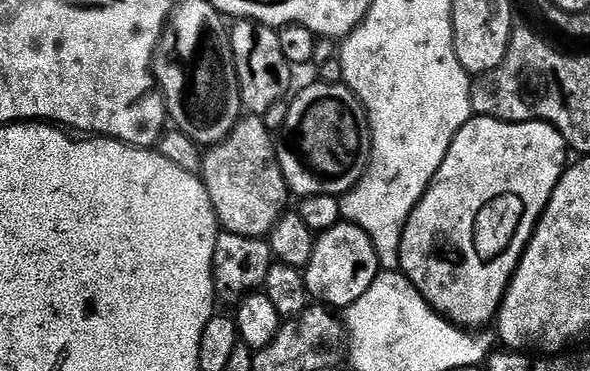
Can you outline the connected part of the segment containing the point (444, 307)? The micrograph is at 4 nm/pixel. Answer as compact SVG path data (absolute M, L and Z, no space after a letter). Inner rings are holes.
M477 115L470 117L463 125L463 129L459 129L459 133L455 133L455 137L447 149L447 157L443 157L427 193L421 198L419 205L415 205L415 209L407 221L401 242L400 266L400 270L412 281L415 289L419 289L421 296L449 322L466 329L481 329L496 320L497 312L501 310L501 302L505 300L505 293L509 290L509 283L513 280L513 274L517 272L517 266L521 263L525 247L531 241L533 230L537 227L537 222L540 221L541 214L544 213L545 206L548 205L549 199L557 187L557 182L562 177L563 168L567 163L565 151L567 152L567 144L564 137L550 123L541 123L537 119L533 119L529 123L508 123L502 119L492 119L490 115Z

